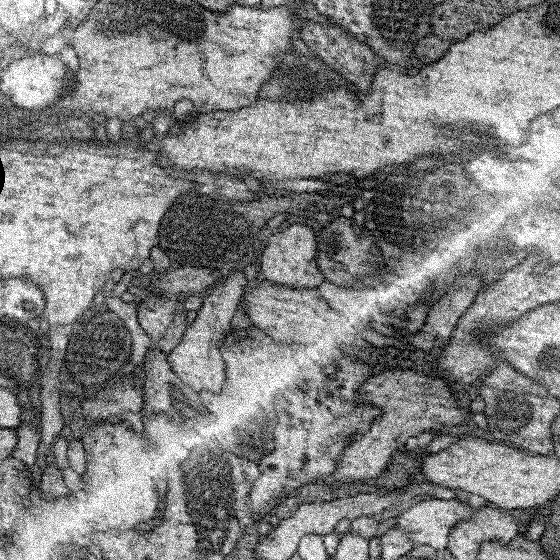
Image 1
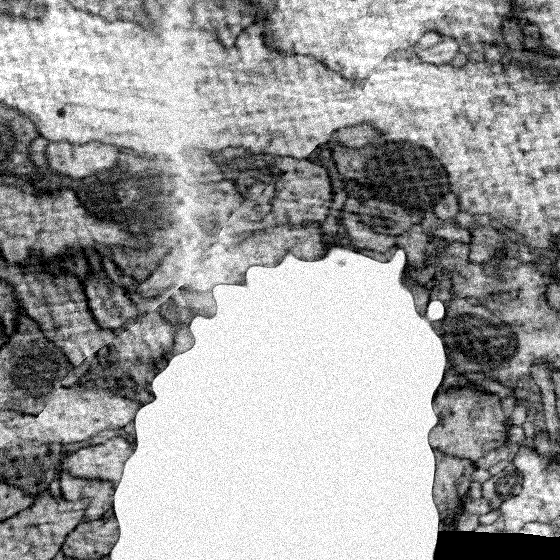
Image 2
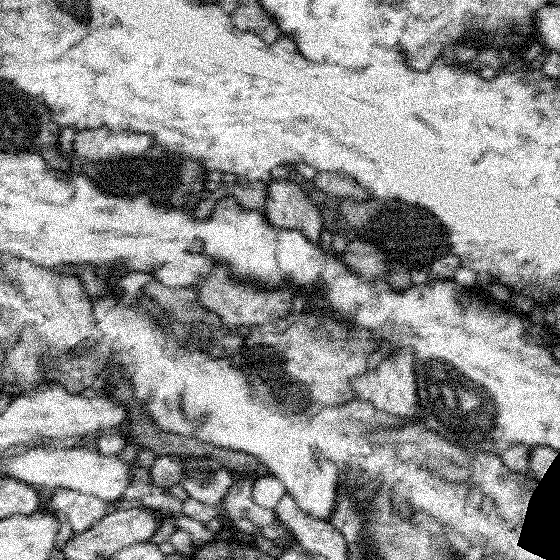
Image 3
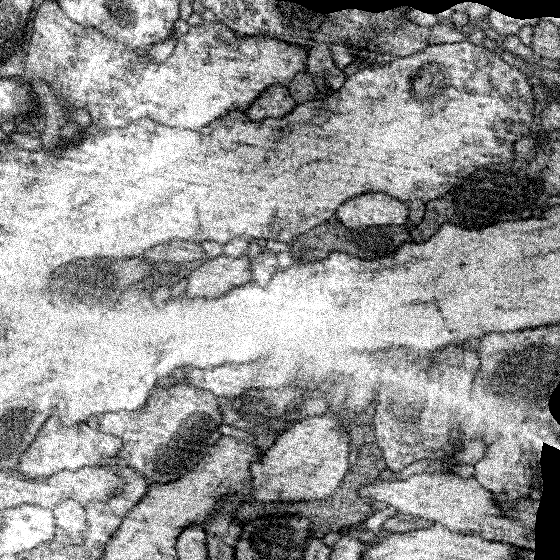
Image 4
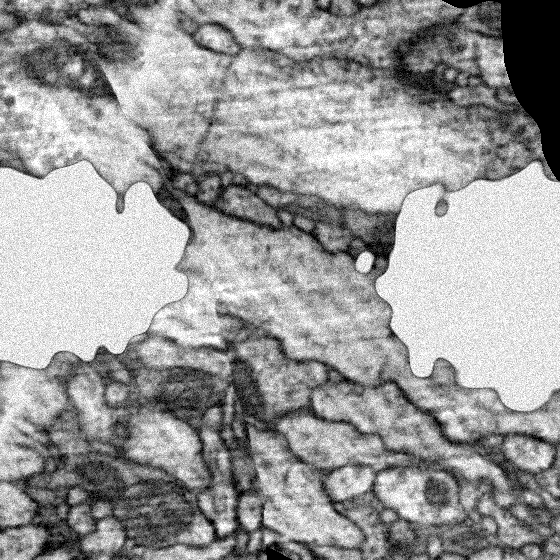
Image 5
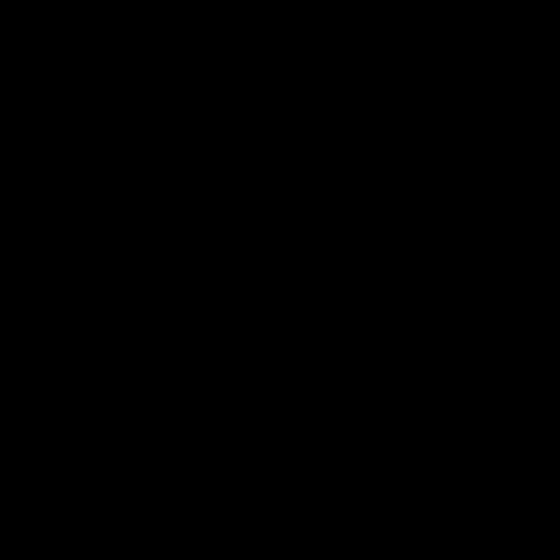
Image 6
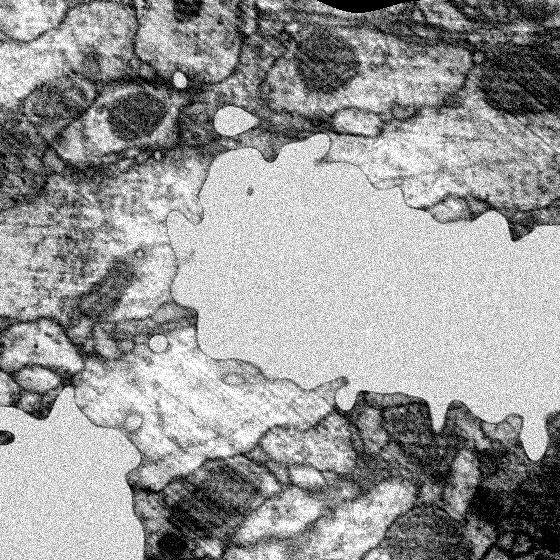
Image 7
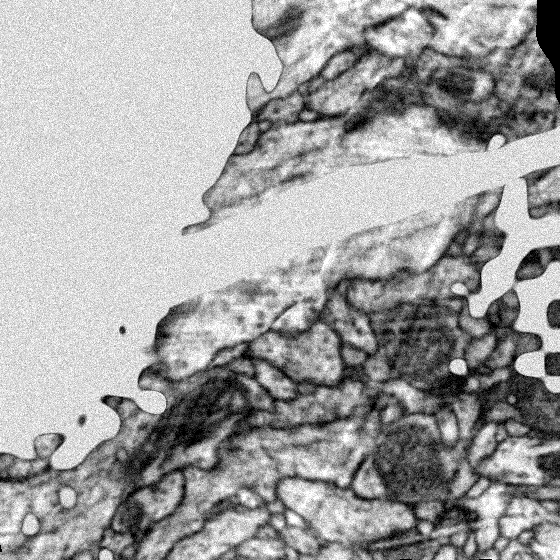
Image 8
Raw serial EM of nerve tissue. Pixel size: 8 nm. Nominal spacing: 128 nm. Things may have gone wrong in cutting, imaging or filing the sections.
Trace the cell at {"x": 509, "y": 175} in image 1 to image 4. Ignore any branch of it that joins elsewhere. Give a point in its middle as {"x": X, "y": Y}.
{"x": 371, "y": 209}

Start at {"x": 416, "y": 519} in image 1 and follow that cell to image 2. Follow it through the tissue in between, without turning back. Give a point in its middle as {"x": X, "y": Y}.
{"x": 117, "y": 461}

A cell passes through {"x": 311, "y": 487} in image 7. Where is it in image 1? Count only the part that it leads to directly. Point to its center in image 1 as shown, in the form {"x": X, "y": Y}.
{"x": 311, "y": 549}

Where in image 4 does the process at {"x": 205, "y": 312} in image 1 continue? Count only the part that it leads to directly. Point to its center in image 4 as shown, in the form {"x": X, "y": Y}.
{"x": 56, "y": 448}

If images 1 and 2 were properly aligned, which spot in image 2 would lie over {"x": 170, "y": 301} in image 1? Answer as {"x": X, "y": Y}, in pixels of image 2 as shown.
{"x": 430, "y": 242}

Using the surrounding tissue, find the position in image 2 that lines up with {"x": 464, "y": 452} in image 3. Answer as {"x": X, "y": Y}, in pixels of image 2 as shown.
{"x": 490, "y": 387}

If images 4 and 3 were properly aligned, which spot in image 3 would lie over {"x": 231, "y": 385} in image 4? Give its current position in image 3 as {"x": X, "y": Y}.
{"x": 231, "y": 313}

